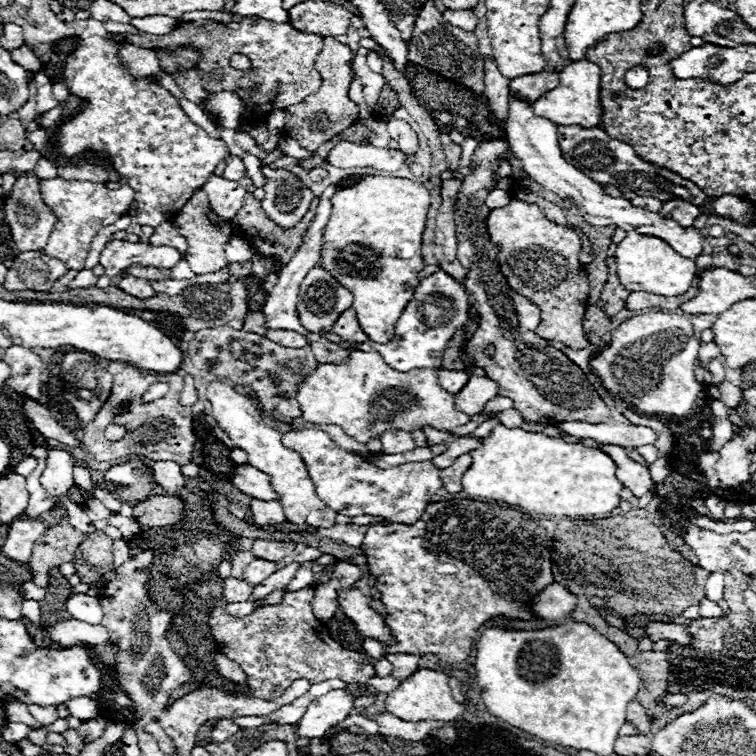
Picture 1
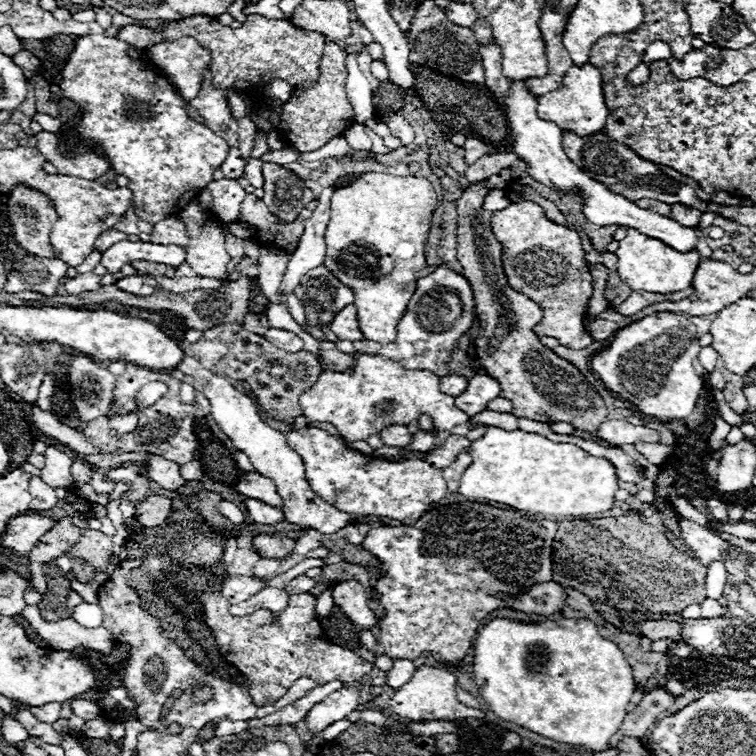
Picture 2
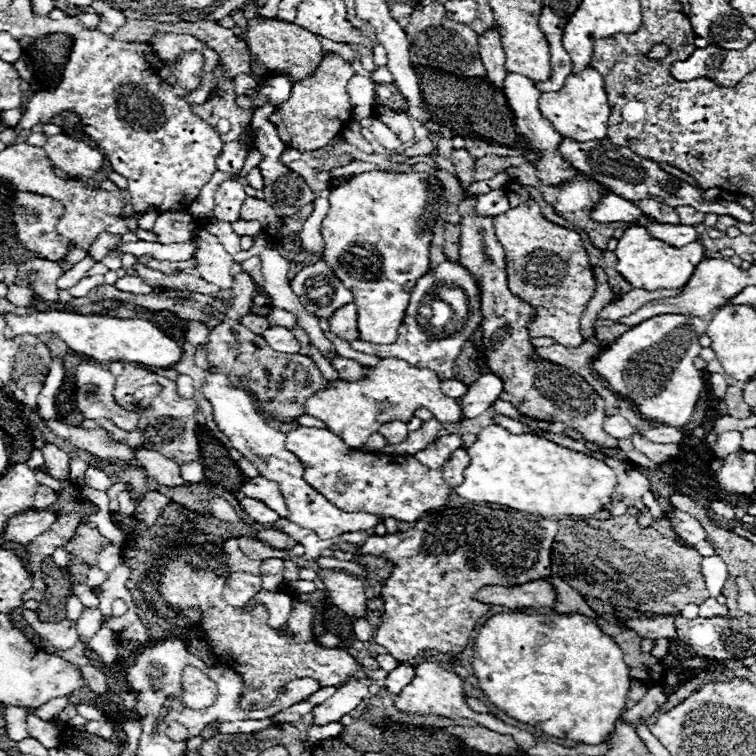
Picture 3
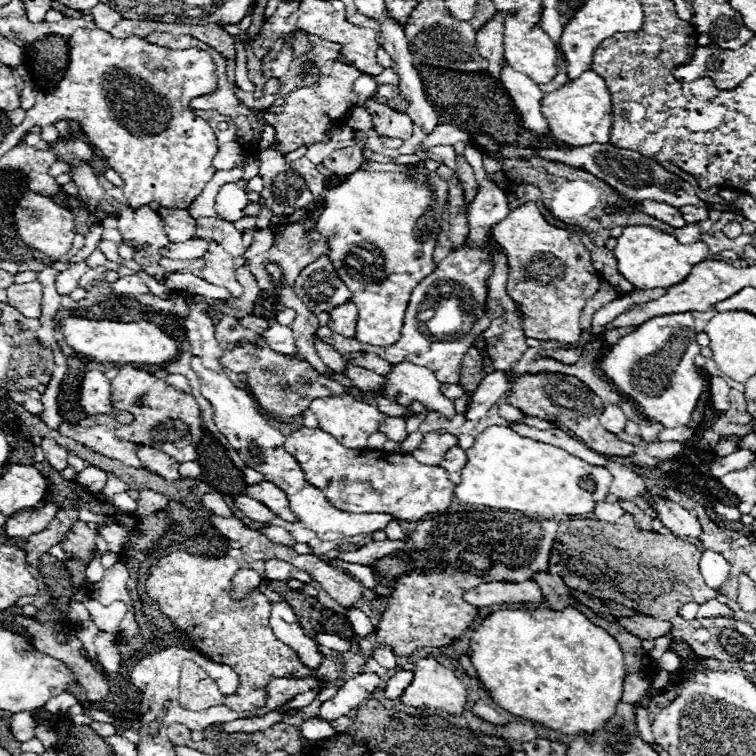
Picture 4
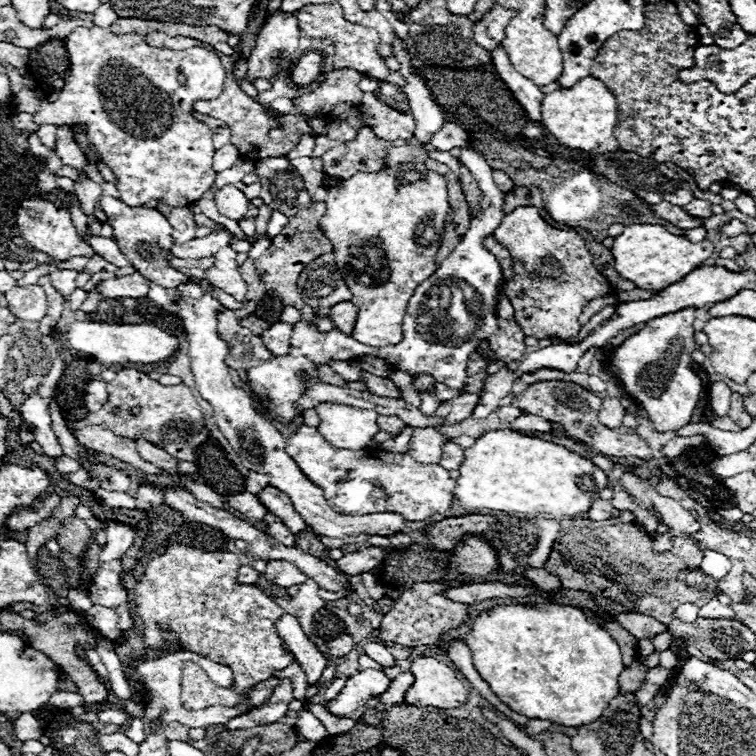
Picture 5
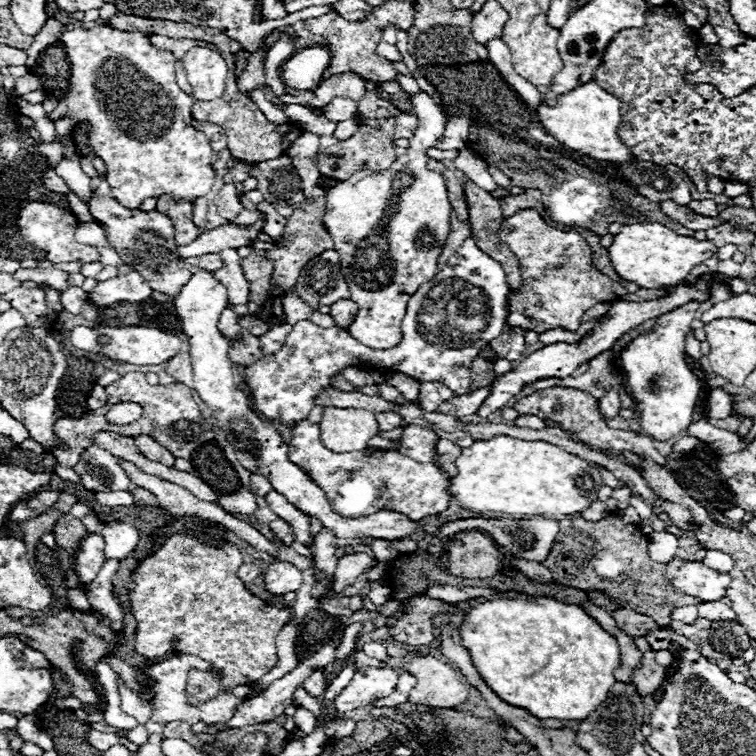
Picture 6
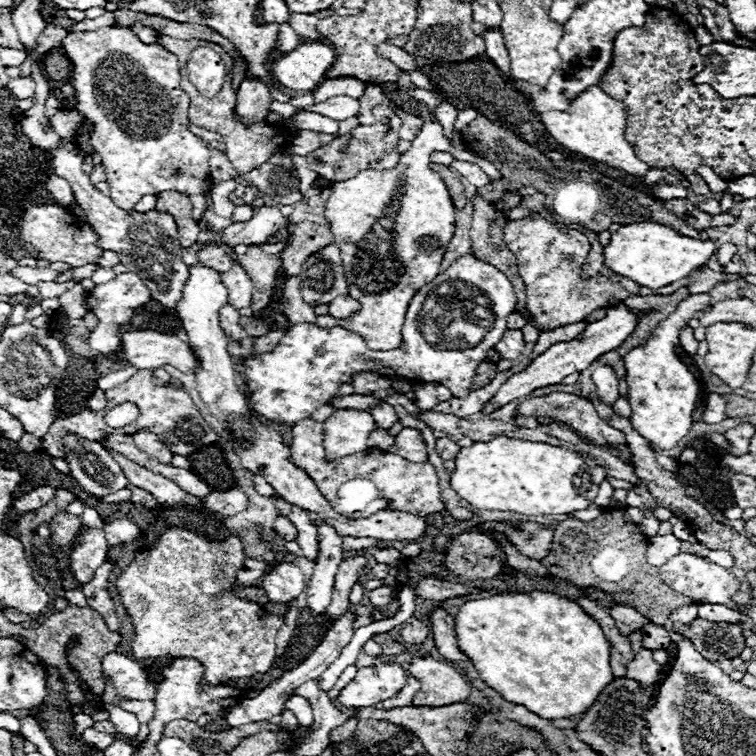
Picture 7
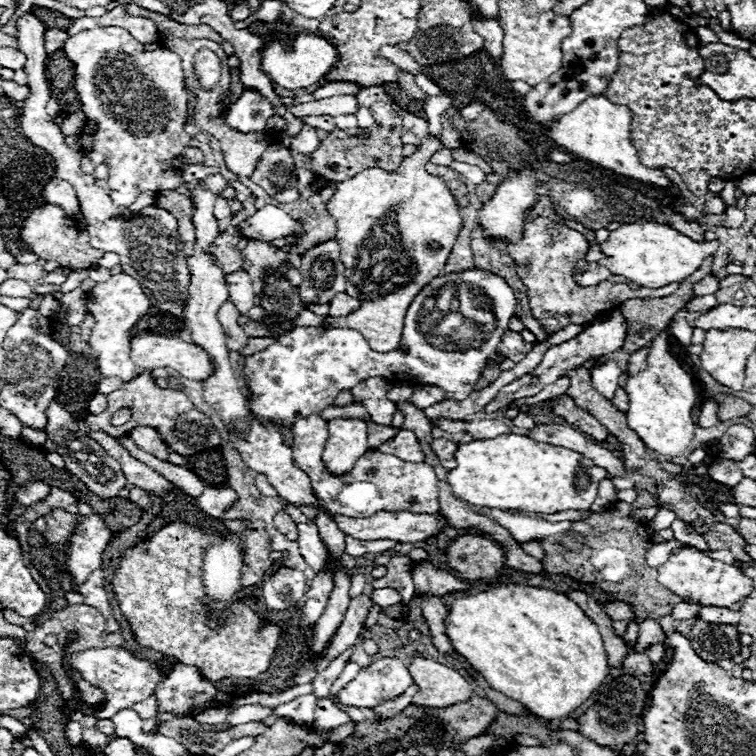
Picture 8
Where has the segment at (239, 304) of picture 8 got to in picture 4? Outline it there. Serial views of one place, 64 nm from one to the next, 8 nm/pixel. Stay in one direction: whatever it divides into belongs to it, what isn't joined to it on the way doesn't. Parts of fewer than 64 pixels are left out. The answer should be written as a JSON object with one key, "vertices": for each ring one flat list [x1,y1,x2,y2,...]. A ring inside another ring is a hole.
{"vertices":[[212,240,206,256,206,266,200,270,202,278,210,284,216,286,224,286,226,290,230,290,234,296,242,294,242,286,236,282,236,270,234,270,234,258]]}

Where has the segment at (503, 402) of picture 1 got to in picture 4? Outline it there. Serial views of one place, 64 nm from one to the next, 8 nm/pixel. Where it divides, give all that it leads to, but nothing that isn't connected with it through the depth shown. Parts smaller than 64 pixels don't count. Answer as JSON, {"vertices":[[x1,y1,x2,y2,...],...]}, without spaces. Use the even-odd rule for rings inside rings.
{"vertices":[[500,404,500,406,498,406,498,414,500,414,504,420,508,420,508,422,520,422,520,420,524,418,522,410,518,410,516,406,510,406,510,404]]}

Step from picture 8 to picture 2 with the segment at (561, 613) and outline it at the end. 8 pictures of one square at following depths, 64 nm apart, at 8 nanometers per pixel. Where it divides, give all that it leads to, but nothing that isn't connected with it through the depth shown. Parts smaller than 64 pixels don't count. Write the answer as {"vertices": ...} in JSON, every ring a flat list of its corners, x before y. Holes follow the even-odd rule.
{"vertices":[[558,618,542,624,492,620,474,640,474,676,490,712,498,718,594,752,608,750,610,738,626,716,626,704,636,692,636,680,622,650,602,638,586,618]]}

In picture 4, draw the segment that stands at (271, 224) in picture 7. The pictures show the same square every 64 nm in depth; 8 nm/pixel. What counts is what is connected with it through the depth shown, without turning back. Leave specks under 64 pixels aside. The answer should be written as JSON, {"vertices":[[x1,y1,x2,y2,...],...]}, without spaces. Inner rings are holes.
{"vertices":[[196,238,184,244,168,244,168,248,160,250,160,256,172,258,172,260,194,260,194,258,202,258,206,250,208,250,208,242,202,238]]}

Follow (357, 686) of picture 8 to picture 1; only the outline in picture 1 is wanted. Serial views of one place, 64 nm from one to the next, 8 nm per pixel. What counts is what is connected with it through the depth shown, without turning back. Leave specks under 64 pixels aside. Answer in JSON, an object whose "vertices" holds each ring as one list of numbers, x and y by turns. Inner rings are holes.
{"vertices":[[346,690,328,692,308,706,302,720,296,724,296,732,302,738,324,738,326,732,342,722,352,708,354,700]]}

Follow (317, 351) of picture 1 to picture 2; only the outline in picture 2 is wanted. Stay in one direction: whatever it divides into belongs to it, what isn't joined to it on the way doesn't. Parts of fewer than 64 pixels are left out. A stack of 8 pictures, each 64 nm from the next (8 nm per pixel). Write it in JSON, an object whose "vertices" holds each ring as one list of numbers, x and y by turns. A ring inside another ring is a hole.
{"vertices":[[328,340,318,342,318,352,320,352,320,362,324,366,328,366,330,370,342,372,342,370,346,370,346,368,352,366,352,356,340,352,334,342,328,342]]}

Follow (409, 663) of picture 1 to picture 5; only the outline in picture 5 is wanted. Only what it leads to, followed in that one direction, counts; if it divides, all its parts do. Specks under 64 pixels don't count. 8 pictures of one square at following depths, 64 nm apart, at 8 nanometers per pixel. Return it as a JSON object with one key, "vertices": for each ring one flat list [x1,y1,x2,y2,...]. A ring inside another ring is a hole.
{"vertices":[[410,672,398,674,398,676,392,680,392,684,388,686,388,692,384,692,384,694,380,696,380,700,386,702,386,704,402,702,402,700,404,700,404,694,406,694,406,690,412,686,412,682,414,682,414,676,412,676]]}

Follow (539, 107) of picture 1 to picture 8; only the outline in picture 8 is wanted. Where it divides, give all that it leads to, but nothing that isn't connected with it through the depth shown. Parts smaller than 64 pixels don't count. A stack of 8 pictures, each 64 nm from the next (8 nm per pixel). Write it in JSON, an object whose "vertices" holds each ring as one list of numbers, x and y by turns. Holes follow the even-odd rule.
{"vertices":[[588,96,588,100,580,102,570,114,560,116,550,126,550,138,564,146,568,152,586,158,602,168,614,170,616,174,648,182,654,186,664,188,668,184,668,178,658,168,648,168,640,162,636,148,630,142,630,110,620,104,612,104,606,96]]}

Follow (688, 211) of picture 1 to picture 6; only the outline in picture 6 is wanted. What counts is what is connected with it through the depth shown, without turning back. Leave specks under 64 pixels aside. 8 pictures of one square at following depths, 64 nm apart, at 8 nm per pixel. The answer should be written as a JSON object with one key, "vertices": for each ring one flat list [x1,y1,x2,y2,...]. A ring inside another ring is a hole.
{"vertices":[[692,200,688,204,688,208,692,208,694,212,700,212,702,216,718,216,718,210,716,210,716,202,714,200]]}

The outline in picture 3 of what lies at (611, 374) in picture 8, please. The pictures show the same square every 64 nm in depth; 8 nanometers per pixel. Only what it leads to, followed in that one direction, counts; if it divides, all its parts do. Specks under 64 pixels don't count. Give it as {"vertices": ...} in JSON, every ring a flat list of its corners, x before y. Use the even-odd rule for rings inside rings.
{"vertices":[[622,414,616,416,606,416,604,418,604,432,608,432,612,438,616,440,624,440,624,438,632,438,636,432,642,434,642,430,638,430,636,426,632,426]]}

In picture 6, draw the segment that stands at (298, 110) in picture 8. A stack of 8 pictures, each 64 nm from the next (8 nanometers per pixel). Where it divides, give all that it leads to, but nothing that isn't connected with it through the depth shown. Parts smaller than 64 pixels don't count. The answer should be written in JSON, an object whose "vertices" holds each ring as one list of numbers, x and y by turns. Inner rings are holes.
{"vertices":[[336,98,332,100,328,106,320,108,322,114,332,120,332,122,342,122,345,120,350,120,351,118,356,118,358,114,358,104,354,100,348,100,348,98]]}

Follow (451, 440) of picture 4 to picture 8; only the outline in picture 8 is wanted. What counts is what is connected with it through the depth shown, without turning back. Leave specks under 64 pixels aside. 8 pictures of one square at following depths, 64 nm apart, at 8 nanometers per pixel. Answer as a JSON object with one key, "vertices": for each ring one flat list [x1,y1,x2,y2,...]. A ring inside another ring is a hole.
{"vertices":[[400,430,390,442,382,444,378,450,384,454,398,456,404,462,422,462,424,460,424,452,420,448,420,442,410,430]]}

